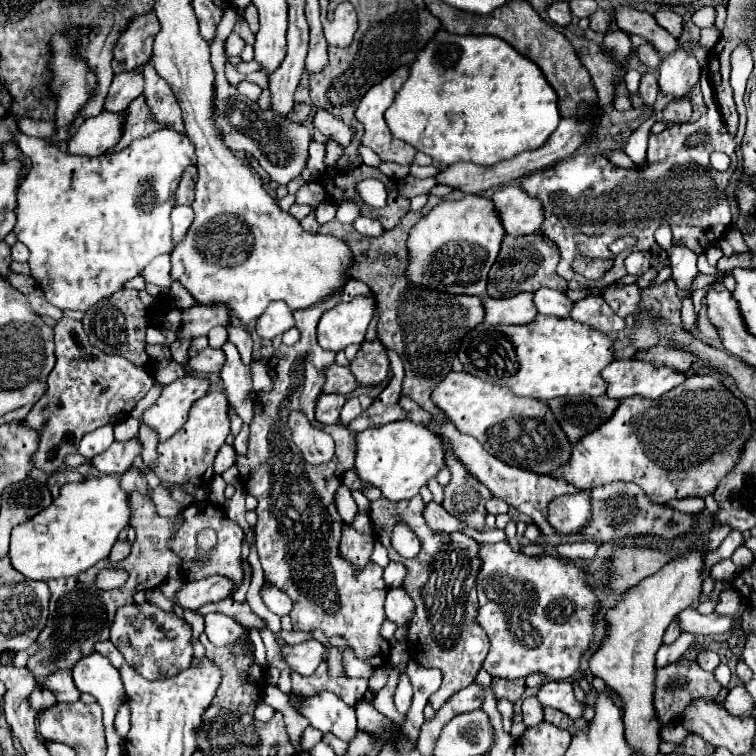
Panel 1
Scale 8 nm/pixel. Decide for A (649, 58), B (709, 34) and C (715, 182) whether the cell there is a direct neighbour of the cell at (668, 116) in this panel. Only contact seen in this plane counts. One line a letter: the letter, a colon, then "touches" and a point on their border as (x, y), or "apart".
A: apart
B: apart
C: touches (679, 123)

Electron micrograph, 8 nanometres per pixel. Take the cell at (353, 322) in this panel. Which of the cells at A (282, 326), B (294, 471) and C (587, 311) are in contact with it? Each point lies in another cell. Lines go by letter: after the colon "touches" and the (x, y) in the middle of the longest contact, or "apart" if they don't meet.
A: apart
B: touches (317, 326)
C: apart

